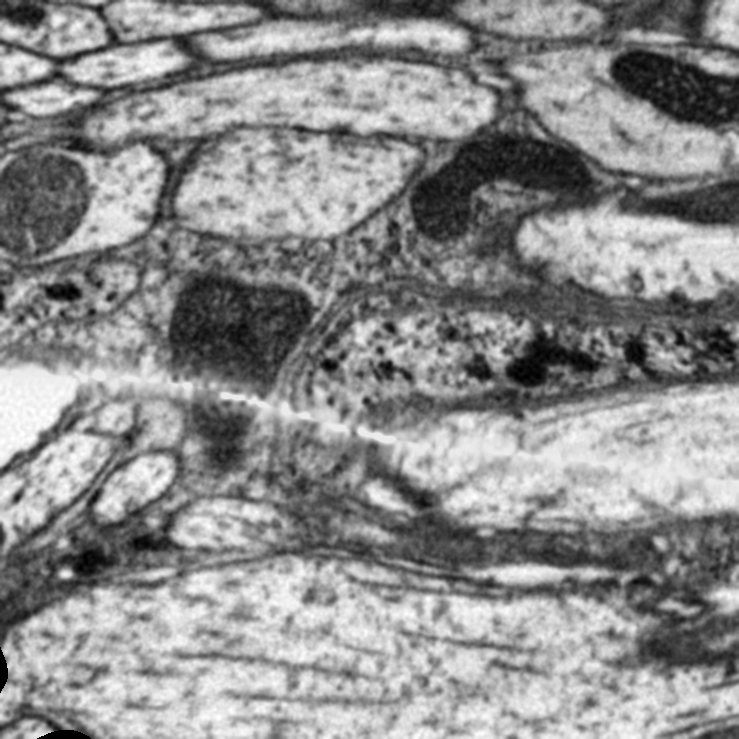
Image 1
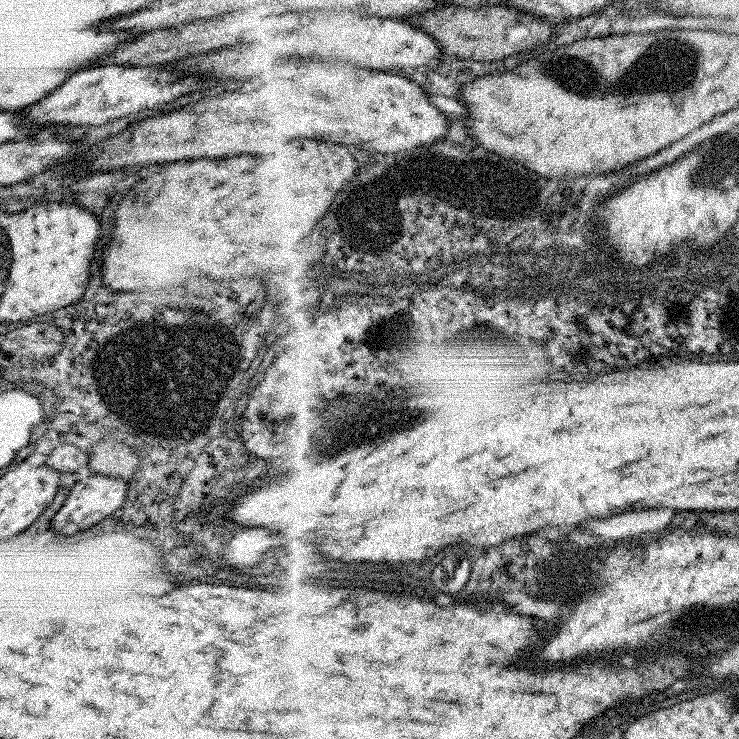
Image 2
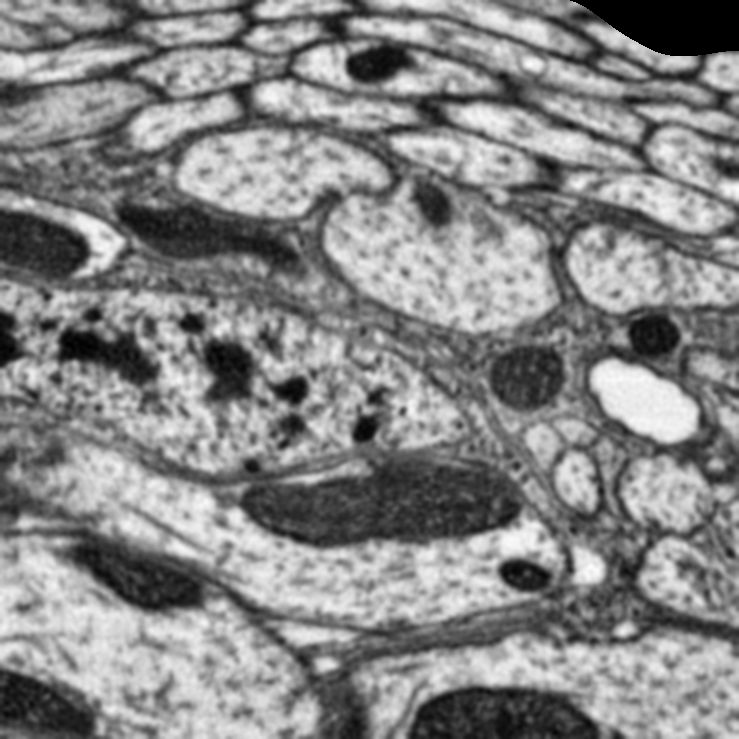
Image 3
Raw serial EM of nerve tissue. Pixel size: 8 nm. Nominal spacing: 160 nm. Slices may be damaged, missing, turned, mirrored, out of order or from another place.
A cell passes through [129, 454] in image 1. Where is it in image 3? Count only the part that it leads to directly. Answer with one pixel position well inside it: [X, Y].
[542, 443]

